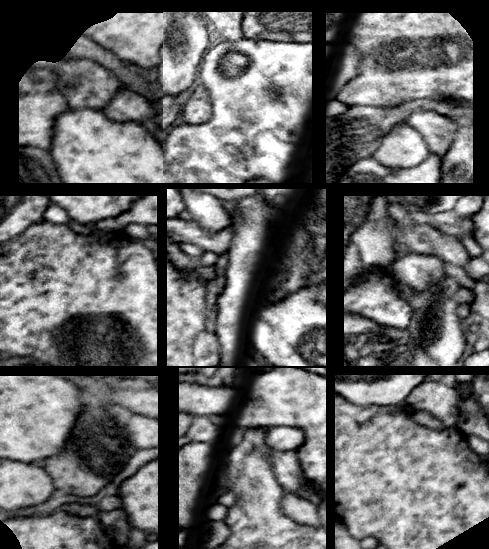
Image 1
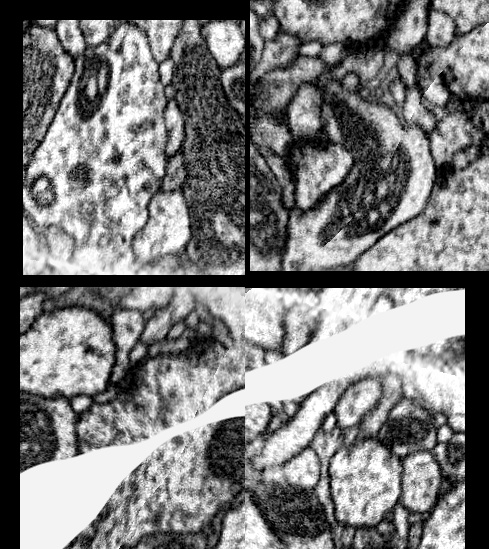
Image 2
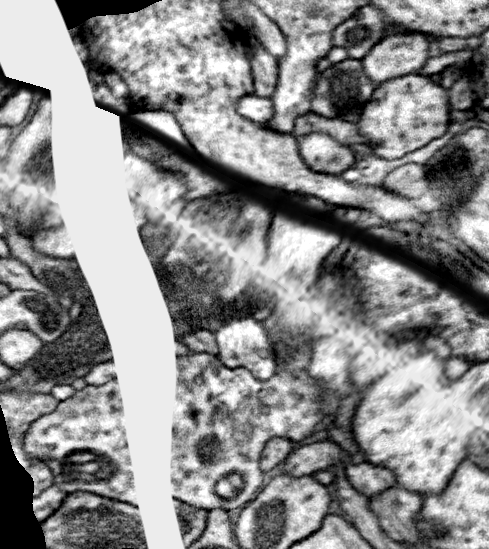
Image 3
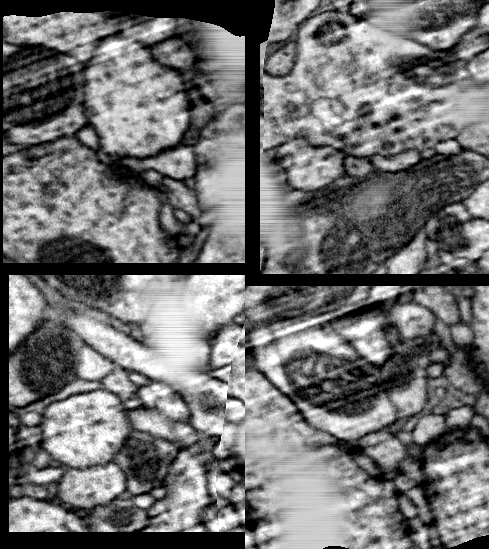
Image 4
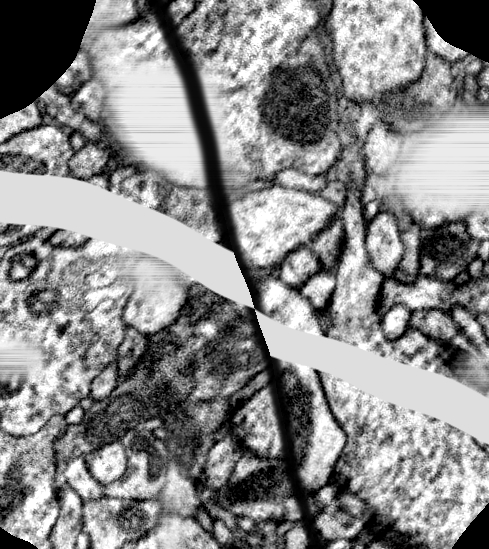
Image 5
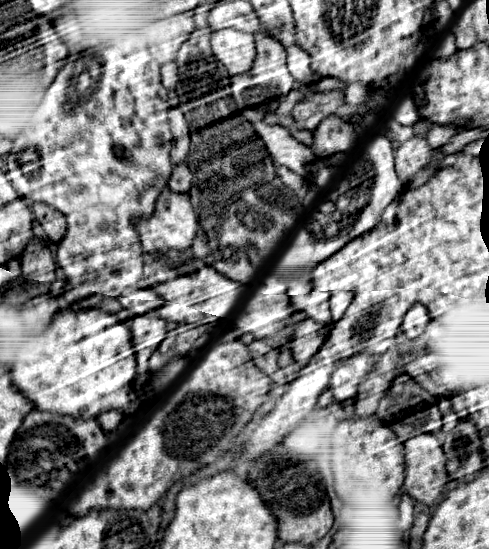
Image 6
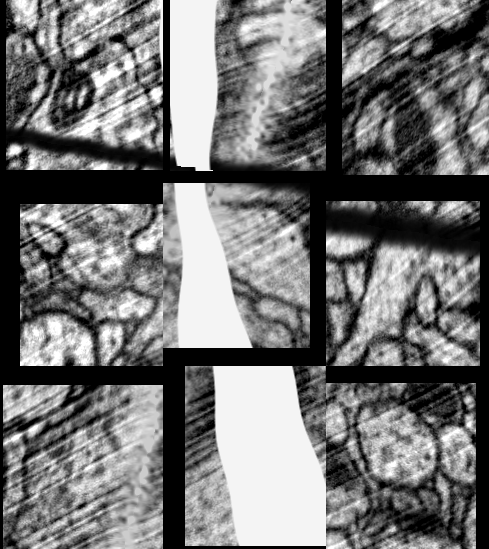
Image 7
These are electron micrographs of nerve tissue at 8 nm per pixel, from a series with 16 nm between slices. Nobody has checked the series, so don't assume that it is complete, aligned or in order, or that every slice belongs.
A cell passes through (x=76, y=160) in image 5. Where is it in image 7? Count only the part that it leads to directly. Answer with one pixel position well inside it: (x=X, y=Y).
(x=32, y=260)

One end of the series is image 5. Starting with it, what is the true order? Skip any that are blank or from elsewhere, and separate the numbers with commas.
5, 7, 3, 2, 1, 4, 6

